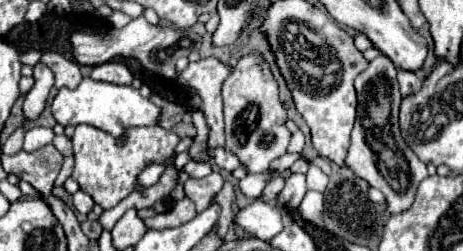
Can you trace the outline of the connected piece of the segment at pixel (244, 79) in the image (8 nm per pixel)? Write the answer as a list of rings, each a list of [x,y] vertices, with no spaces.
[[[249,52],[239,58],[237,66],[223,84],[223,116],[225,116],[225,146],[241,160],[249,174],[267,172],[269,162],[283,156],[291,132],[287,130],[287,112],[279,100],[279,86],[269,64],[259,52]]]

